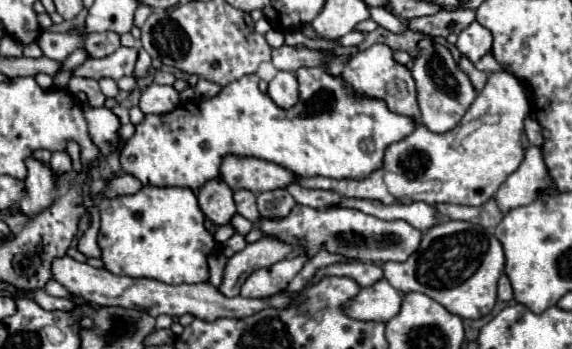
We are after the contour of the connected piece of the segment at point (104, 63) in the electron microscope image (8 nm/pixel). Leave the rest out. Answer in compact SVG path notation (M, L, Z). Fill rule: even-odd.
M118 47L112 55L104 59L94 59L90 57L74 75L78 77L92 77L92 79L120 79L124 75L134 75L134 65L138 59L138 47Z

